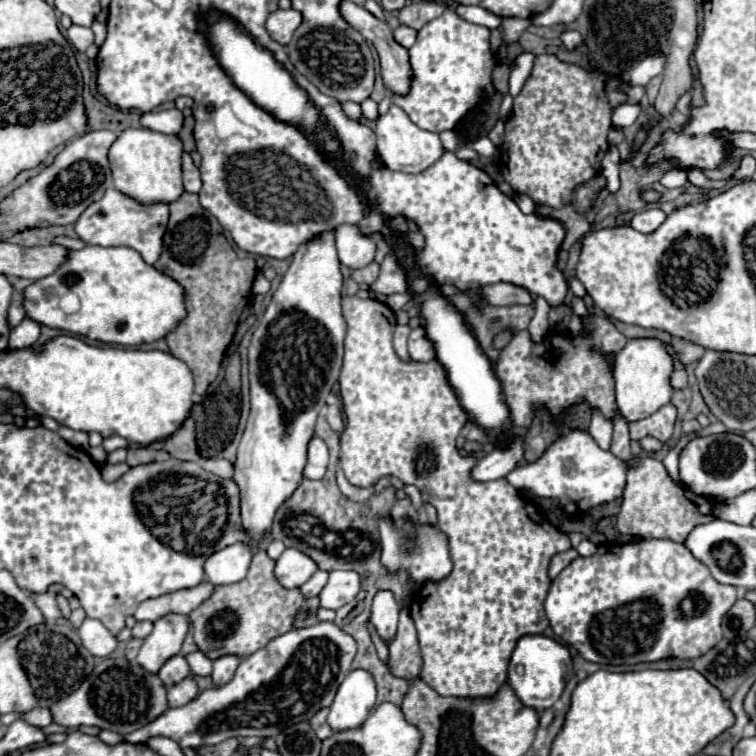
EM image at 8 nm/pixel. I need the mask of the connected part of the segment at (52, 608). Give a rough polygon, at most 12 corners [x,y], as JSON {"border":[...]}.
{"border":[[31,595],[47,621],[61,619],[55,595]]}

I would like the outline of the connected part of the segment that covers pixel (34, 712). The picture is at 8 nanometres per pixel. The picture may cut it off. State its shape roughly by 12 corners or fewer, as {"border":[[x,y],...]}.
{"border":[[31,709],[21,719],[35,727],[51,725],[49,709]]}

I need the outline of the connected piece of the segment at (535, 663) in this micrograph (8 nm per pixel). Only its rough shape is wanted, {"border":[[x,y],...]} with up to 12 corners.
{"border":[[519,639],[507,683],[525,707],[551,709],[571,677],[567,647]]}

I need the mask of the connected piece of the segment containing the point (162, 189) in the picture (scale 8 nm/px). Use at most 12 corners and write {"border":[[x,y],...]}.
{"border":[[123,131],[109,151],[115,189],[173,203],[179,137]]}

